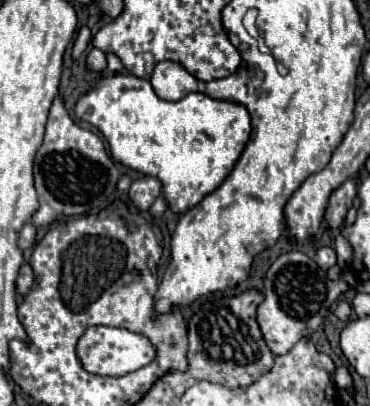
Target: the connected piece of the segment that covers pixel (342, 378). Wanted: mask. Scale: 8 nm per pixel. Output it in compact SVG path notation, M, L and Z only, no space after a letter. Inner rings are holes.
M337 368L337 370L333 372L333 382L335 382L339 388L349 388L349 386L353 384L347 368Z

